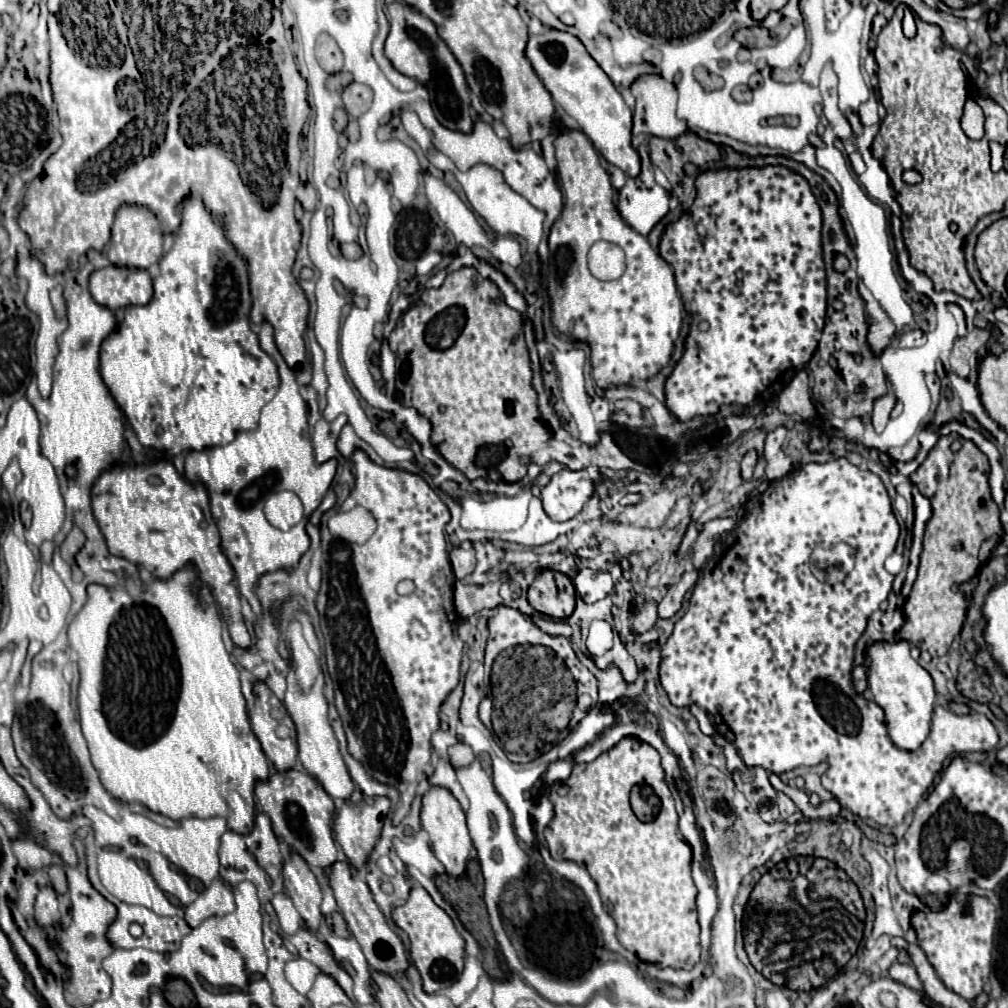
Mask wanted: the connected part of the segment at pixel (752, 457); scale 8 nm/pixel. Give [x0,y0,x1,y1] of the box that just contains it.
[741,451,757,479]

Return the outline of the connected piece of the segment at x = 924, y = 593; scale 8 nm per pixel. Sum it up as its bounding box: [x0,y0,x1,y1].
[897,433,1003,655]

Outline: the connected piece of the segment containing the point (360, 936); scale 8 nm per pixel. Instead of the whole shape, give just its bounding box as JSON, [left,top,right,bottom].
[327,861,407,977]

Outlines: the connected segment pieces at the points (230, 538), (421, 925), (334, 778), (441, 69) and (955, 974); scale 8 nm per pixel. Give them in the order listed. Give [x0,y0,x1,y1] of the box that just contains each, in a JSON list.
[[185,321,337,615],[393,885,465,993],[285,681,355,799],[385,1,473,133],[911,893,997,1001]]

